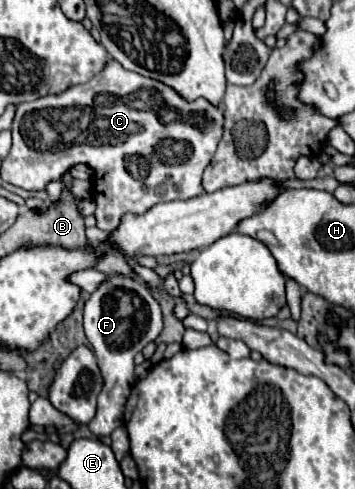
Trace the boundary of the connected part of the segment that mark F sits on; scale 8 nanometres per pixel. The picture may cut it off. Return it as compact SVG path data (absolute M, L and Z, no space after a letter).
M110 273L84 305L84 331L104 373L104 389L98 397L96 417L88 423L96 437L110 435L122 425L124 405L134 385L134 357L162 331L162 307L140 279Z

